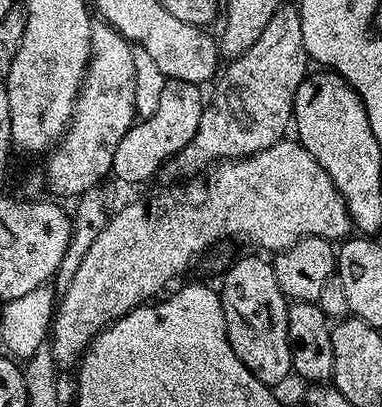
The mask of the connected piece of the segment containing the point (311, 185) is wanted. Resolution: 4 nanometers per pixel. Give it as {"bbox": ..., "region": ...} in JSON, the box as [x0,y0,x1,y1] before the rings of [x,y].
{"bbox":[48,138,351,365],"region":[[[284,138],[268,146],[268,150],[260,150],[251,156],[242,157],[241,160],[223,160],[198,179],[187,179],[190,181],[183,188],[164,189],[159,196],[151,198],[150,204],[145,204],[142,200],[135,204],[126,204],[118,213],[115,211],[109,217],[104,230],[97,235],[96,242],[88,249],[88,254],[84,255],[84,262],[77,267],[72,286],[57,301],[54,322],[48,337],[48,346],[57,364],[77,365],[89,349],[90,343],[105,328],[128,315],[133,308],[153,301],[161,288],[169,289],[175,283],[173,280],[193,260],[200,259],[213,244],[218,244],[221,240],[239,240],[242,244],[255,244],[256,247],[263,248],[258,249],[263,253],[277,254],[304,238],[319,236],[338,242],[351,235],[350,215],[340,190],[336,190],[324,166],[320,166],[320,162],[316,162],[316,158],[312,158],[312,154],[308,154],[308,150],[304,150],[304,146],[297,139]]]}

